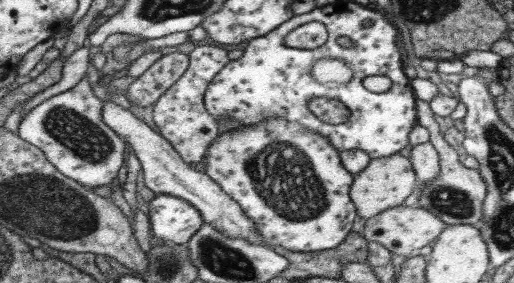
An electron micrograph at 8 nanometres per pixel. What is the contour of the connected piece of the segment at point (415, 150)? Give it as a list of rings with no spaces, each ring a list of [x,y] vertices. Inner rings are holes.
[[[426,143],[412,145],[410,158],[412,170],[416,175],[413,191],[403,200],[402,205],[414,208],[417,206],[417,198],[422,186],[434,180],[439,173],[439,158],[436,149]]]

